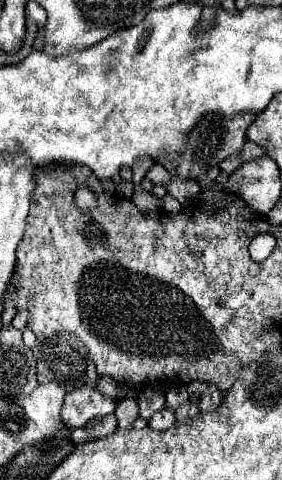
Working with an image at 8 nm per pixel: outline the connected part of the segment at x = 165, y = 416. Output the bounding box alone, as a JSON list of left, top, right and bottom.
[148,408,176,430]

